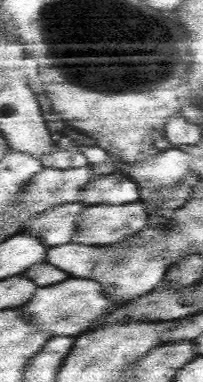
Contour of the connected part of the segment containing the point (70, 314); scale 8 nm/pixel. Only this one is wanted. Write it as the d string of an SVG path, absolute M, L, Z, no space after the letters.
M66 279L62 283L37 287L34 297L22 305L21 316L29 325L36 326L36 330L44 333L44 337L75 337L82 327L90 327L100 316L112 313L114 303L104 297L103 287L92 279Z

